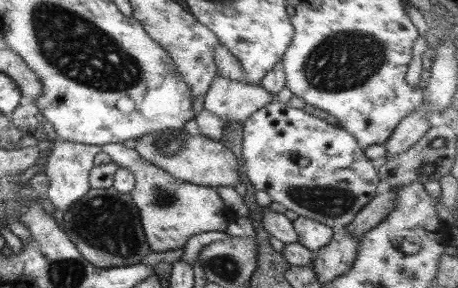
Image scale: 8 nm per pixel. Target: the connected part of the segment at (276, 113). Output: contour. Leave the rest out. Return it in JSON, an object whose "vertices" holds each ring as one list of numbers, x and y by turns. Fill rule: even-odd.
{"vertices":[[277,99,265,103,242,122,241,157,245,177,251,187,269,194,275,203,298,216,313,219,330,228,343,228,374,195,379,182,373,161,364,156,355,138,337,124,329,124,302,109,292,108]]}

